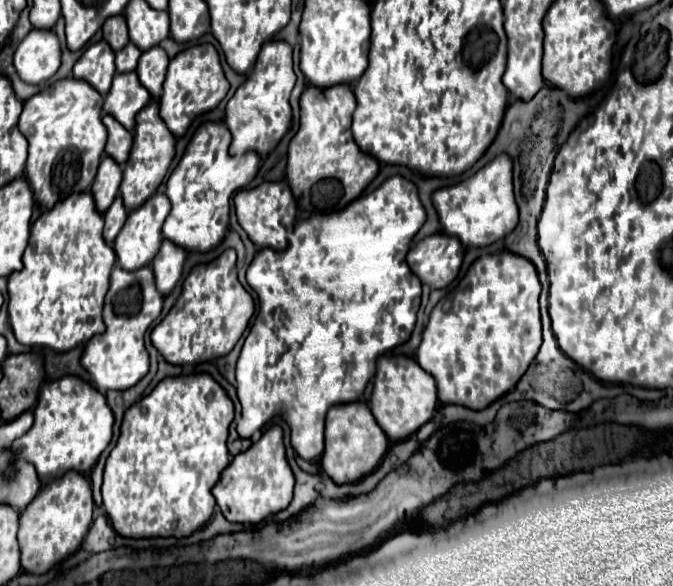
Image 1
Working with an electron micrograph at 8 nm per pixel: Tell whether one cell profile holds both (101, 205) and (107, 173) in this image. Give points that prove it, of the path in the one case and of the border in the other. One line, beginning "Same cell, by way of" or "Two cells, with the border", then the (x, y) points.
Same cell, by way of (103, 189)

